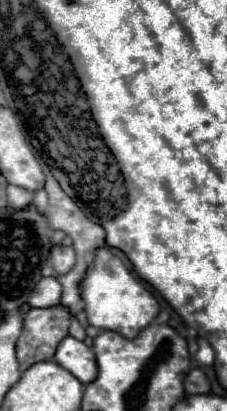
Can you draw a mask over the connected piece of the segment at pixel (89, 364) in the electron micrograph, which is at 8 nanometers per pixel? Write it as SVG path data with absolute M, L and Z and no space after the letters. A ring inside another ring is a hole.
M67 336L59 344L59 348L55 352L55 360L65 370L69 370L75 378L79 378L79 382L83 382L85 386L95 380L95 374L97 374L95 354L81 340L75 340L73 336Z

